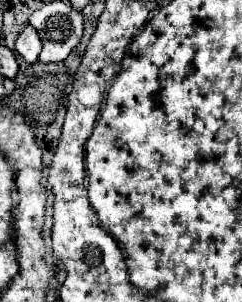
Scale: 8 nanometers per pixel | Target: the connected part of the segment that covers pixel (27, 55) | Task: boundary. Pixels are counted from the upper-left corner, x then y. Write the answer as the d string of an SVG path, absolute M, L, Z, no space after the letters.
M26 25L26 29L16 39L16 51L26 63L36 63L38 55L42 51L42 41L32 25Z

